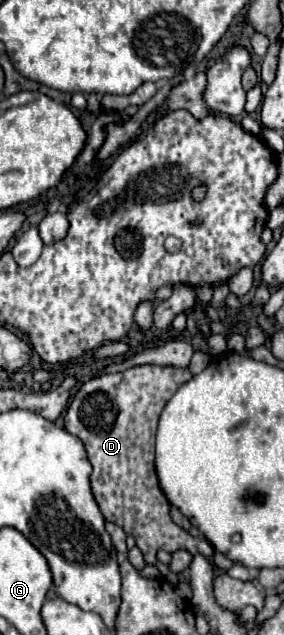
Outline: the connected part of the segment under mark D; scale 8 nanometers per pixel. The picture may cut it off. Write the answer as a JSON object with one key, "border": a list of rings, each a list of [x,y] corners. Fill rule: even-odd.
{"border":[[[140,365],[120,373],[102,373],[86,381],[68,405],[64,427],[68,433],[82,439],[88,461],[92,463],[92,493],[106,521],[120,525],[126,535],[136,539],[148,565],[156,565],[156,551],[168,541],[168,551],[196,551],[196,539],[174,525],[168,511],[170,503],[158,483],[140,479],[158,479],[154,469],[154,437],[160,413],[178,391],[180,385],[192,379],[188,369]]]}

